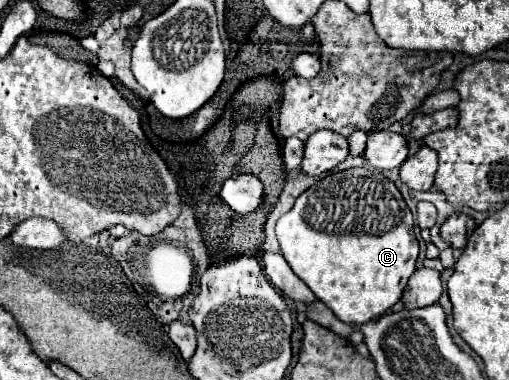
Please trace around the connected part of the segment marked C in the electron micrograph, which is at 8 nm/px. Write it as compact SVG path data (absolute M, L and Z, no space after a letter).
M348 168L328 174L300 194L292 210L278 220L276 236L286 262L316 298L342 322L360 326L386 314L400 300L408 278L414 274L418 240L412 228L412 212L392 180L374 168Z

